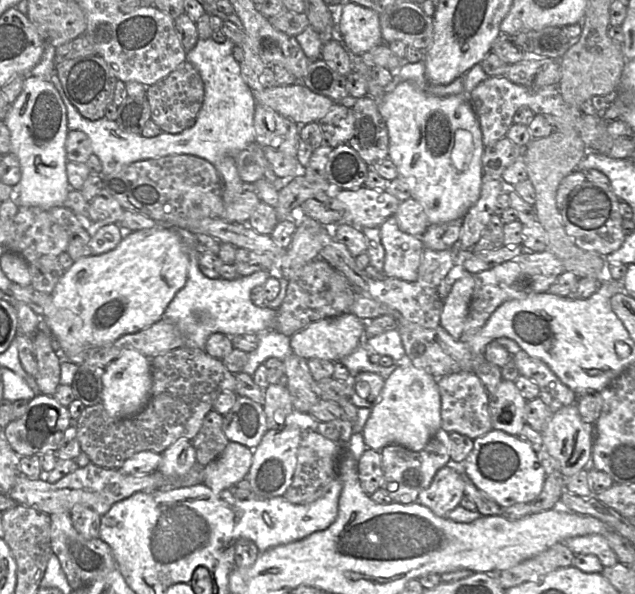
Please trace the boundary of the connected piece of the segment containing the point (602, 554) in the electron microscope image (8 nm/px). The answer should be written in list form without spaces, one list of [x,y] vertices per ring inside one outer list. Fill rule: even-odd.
[[[588,534],[568,538],[564,542],[574,554],[590,554],[599,558],[603,567],[612,567],[618,563],[615,552],[602,534]]]

